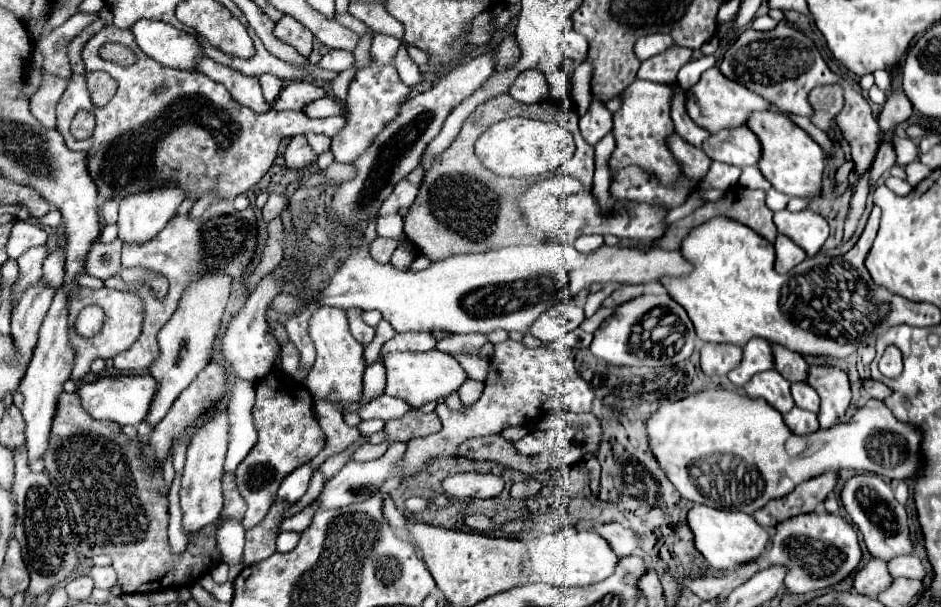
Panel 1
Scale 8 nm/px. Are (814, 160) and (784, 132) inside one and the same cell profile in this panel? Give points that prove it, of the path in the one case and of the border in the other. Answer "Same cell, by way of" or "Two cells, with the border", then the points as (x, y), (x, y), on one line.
Same cell, by way of (797, 147)

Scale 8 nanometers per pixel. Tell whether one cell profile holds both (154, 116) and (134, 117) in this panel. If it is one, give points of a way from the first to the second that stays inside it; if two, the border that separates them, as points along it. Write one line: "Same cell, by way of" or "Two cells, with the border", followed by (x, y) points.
Same cell, by way of (144, 114)

